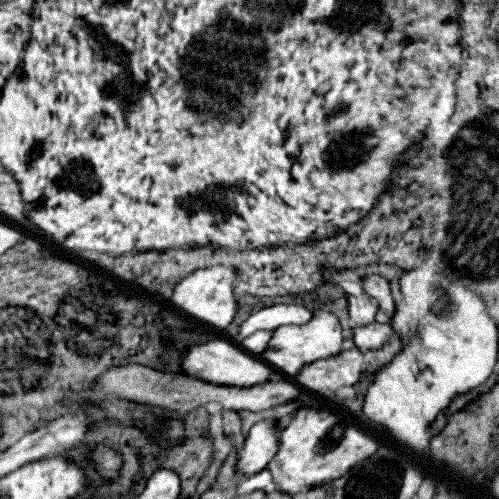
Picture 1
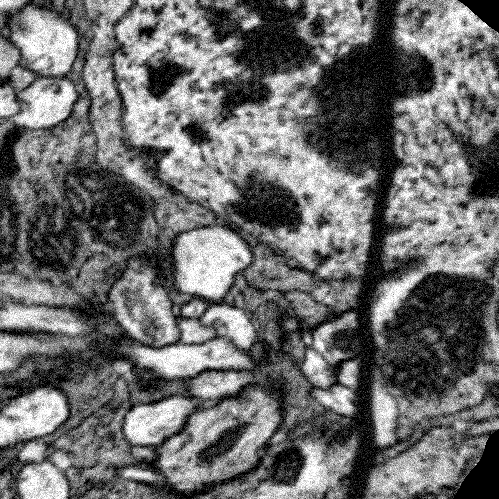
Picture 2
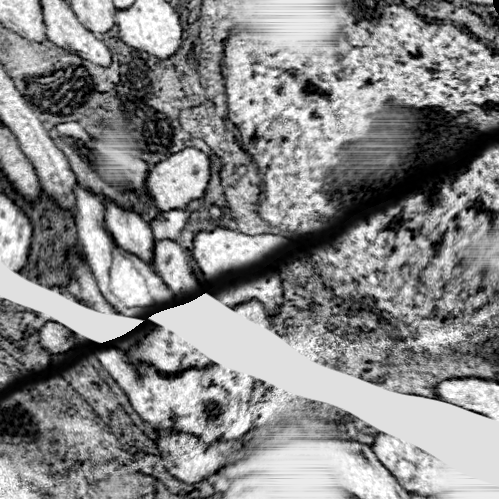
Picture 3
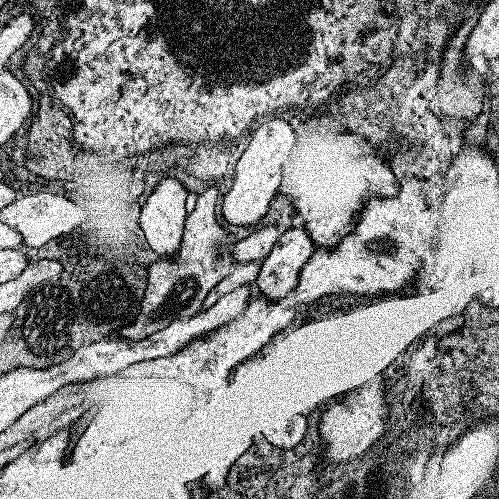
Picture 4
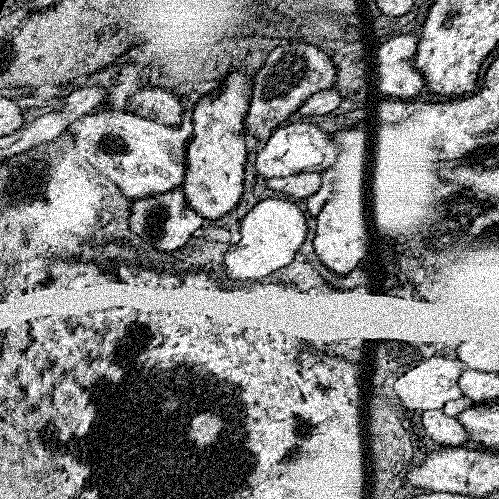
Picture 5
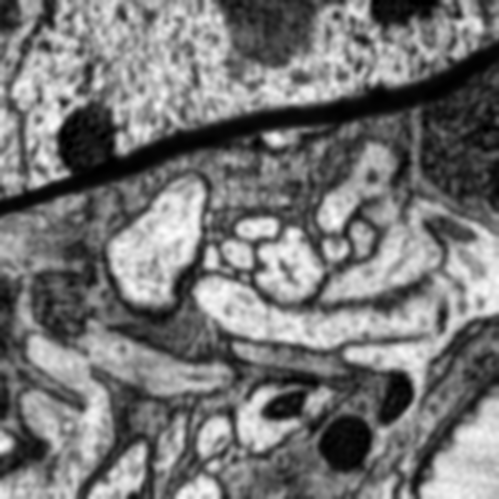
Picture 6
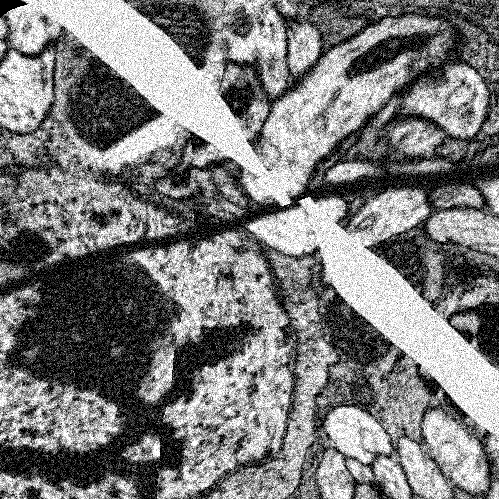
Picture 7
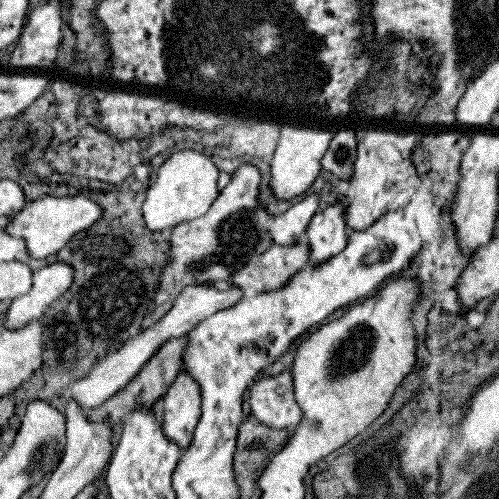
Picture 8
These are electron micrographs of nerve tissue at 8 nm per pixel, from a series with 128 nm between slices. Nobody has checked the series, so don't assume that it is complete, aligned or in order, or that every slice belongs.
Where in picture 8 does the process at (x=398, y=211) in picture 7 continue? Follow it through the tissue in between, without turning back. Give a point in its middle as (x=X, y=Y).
(x=185, y=190)

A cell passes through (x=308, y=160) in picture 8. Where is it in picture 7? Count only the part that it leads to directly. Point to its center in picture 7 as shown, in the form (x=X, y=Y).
(x=296, y=216)

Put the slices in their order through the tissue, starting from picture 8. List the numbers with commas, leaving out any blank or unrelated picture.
8, 4, 3, 5, 7, 2, 1, 6

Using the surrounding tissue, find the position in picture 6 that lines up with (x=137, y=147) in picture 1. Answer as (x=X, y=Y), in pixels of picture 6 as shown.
(x=159, y=74)

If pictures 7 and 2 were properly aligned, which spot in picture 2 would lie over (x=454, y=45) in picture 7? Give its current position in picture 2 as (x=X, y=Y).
(x=211, y=443)

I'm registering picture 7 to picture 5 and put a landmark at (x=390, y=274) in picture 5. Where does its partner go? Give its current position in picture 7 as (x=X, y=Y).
(x=376, y=344)

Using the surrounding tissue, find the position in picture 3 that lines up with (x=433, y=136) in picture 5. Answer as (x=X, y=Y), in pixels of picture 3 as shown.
(x=7, y=153)

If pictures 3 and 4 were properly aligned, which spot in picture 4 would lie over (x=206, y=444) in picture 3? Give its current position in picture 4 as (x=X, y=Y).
(x=429, y=269)

